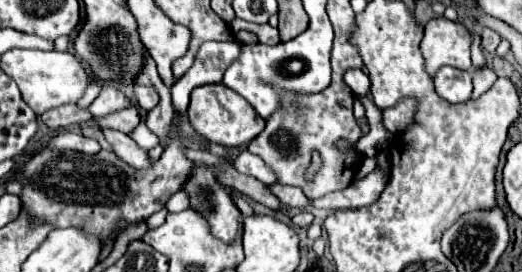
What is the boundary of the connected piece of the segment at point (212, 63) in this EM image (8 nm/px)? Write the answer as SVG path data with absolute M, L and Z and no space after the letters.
M207 41L201 45L193 67L173 83L171 95L173 95L173 107L181 115L187 113L189 107L189 93L199 85L219 83L223 79L225 69L231 65L231 61L239 55L239 41Z

